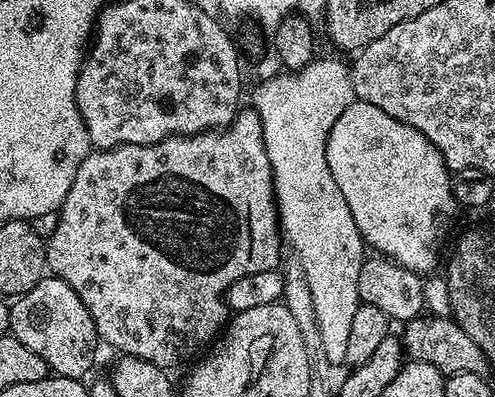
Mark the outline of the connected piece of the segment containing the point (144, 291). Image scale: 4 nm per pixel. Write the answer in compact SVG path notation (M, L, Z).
M241 110L228 127L219 130L193 136L168 136L157 144L123 144L117 148L89 151L78 166L78 174L74 174L70 194L66 194L55 220L56 229L46 236L47 271L64 280L80 295L86 310L90 310L90 318L94 318L97 337L117 348L117 353L142 358L154 366L172 370L175 364L190 359L199 348L207 349L223 333L230 319L226 303L229 286L238 282L238 278L246 278L246 274L259 274L281 263L282 229L276 207L276 190L272 187L272 163L266 154L260 115L255 110Z

